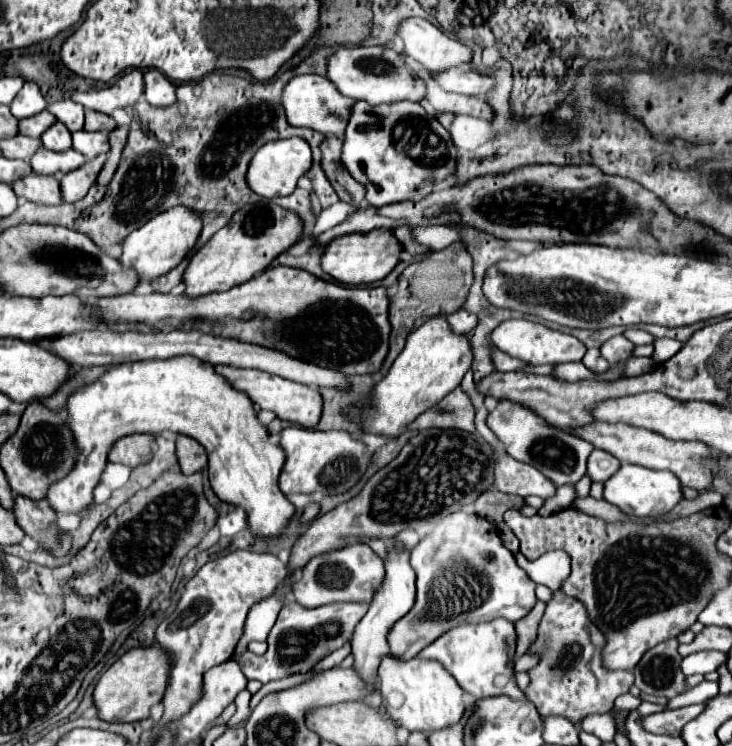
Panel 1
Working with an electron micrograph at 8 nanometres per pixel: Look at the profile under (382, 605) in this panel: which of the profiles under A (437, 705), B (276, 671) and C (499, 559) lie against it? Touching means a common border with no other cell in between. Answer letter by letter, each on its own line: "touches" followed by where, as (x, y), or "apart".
A: touches (378, 666)
B: touches (358, 622)
C: touches (411, 607)

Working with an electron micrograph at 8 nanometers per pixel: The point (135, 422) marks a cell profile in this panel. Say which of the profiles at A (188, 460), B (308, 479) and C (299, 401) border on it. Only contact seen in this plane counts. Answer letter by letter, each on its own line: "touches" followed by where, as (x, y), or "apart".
A: touches (199, 444)
B: touches (281, 471)
C: touches (234, 386)

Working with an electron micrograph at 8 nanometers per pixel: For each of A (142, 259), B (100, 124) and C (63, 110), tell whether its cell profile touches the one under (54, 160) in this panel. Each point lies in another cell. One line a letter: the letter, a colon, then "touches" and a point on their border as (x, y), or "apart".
A: apart
B: apart
C: apart

